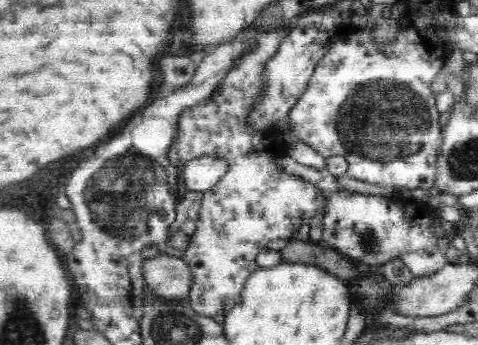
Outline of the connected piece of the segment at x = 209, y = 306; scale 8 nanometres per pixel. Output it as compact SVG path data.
M260 28L258 36L250 42L252 48L248 55L240 59L240 68L228 76L228 84L224 84L224 92L212 100L212 104L204 104L204 108L196 108L196 112L188 112L184 116L184 124L180 124L180 140L172 145L172 164L185 164L189 160L201 156L217 156L225 160L228 165L226 174L208 191L203 192L202 204L195 220L196 230L190 235L189 245L183 250L183 255L189 272L192 274L192 286L190 286L190 309L196 315L212 319L214 314L225 314L235 307L234 300L243 291L246 279L259 268L256 256L266 244L278 238L294 239L296 233L304 224L320 212L325 202L323 192L308 180L286 172L286 169L276 163L286 156L287 147L281 142L282 130L271 127L260 131L260 136L248 136L244 132L244 100L252 96L252 84L256 84L256 76L260 76L260 68L265 68L268 60L276 54L276 50L282 40L286 38L287 32L283 28L268 30Z

